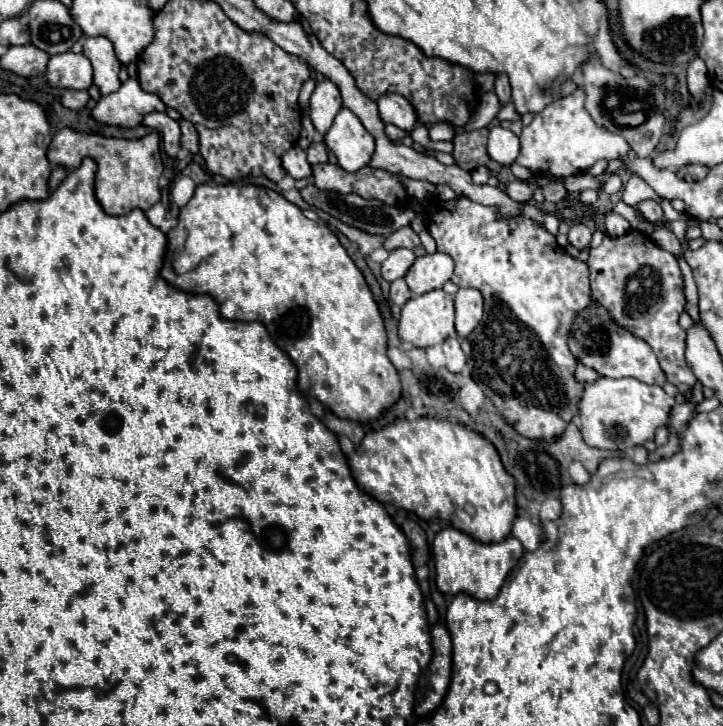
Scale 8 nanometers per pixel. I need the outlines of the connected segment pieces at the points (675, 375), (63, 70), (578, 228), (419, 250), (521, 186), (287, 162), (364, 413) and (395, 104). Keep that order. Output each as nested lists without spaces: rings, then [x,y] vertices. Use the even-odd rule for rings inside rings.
[[[629,231],[617,239],[605,237],[603,243],[589,251],[587,267],[591,273],[591,293],[601,307],[605,307],[617,323],[625,327],[653,349],[661,369],[685,399],[691,399],[691,389],[697,383],[693,369],[685,363],[685,331],[679,325],[679,315],[685,309],[683,275],[677,259],[657,247],[649,235]]]
[[[67,51],[49,59],[45,77],[51,87],[89,89],[93,85],[93,67],[83,53]]]
[[[583,223],[571,225],[571,231],[569,231],[567,237],[569,237],[569,243],[571,243],[575,249],[581,249],[581,251],[587,251],[587,249],[589,249],[591,231],[589,231]]]
[[[401,227],[401,229],[397,229],[393,235],[389,235],[389,237],[385,239],[385,249],[387,249],[387,251],[399,249],[399,247],[413,249],[417,257],[426,254],[426,251],[421,246],[421,241],[419,241],[419,235],[417,235],[411,227]]]
[[[511,181],[511,183],[507,183],[505,193],[515,201],[527,203],[533,197],[533,189],[535,187],[537,187],[535,181]]]
[[[295,145],[295,147],[291,147],[285,155],[283,155],[283,167],[287,169],[287,173],[293,177],[293,179],[313,179],[313,169],[311,169],[311,165],[309,165],[309,161],[307,161],[307,155],[305,155],[305,151],[299,147],[299,145]]]
[[[197,185],[193,199],[179,213],[179,225],[167,233],[167,255],[165,255],[165,265],[161,269],[161,277],[181,291],[211,295],[219,303],[219,311],[225,319],[263,323],[271,339],[277,343],[277,347],[287,351],[287,355],[295,363],[297,373],[299,373],[297,375],[299,391],[303,391],[303,395],[309,395],[321,401],[337,417],[349,419],[355,423],[369,423],[373,419],[379,419],[385,411],[389,411],[399,401],[401,397],[399,373],[387,357],[387,331],[385,331],[379,307],[369,291],[369,285],[365,283],[363,273],[357,269],[353,259],[347,255],[345,247],[339,243],[339,239],[327,225],[307,219],[303,211],[295,203],[287,201],[281,193],[261,187],[261,185],[243,185],[243,187],[239,185]]]
[[[385,93],[379,97],[377,105],[379,105],[379,115],[381,115],[383,123],[393,123],[407,133],[411,133],[419,123],[415,107],[401,95]]]

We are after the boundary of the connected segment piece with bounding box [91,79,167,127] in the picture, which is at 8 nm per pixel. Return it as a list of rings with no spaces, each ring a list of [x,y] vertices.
[[[127,79],[119,91],[101,97],[91,115],[105,125],[137,127],[145,115],[165,109],[159,95],[143,91],[137,79]]]

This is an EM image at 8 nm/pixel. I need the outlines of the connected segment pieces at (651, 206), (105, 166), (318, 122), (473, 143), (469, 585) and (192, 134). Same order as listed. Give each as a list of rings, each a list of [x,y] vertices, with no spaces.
[[[647,199],[647,201],[639,203],[639,205],[637,205],[637,209],[641,211],[641,215],[645,215],[645,219],[651,219],[651,221],[655,221],[655,219],[661,219],[661,217],[663,217],[661,205],[659,205],[659,203],[655,203],[655,201],[651,201],[651,199]]]
[[[65,127],[53,137],[47,157],[51,163],[63,165],[67,169],[79,167],[85,157],[95,159],[99,167],[95,177],[95,197],[101,203],[103,211],[109,215],[125,215],[133,209],[147,211],[161,199],[157,181],[163,173],[163,163],[159,151],[159,135],[155,131],[141,139],[115,139]]]
[[[329,79],[317,83],[313,95],[311,95],[311,121],[319,133],[329,131],[337,111],[341,109],[341,95],[335,83]]]
[[[487,129],[457,133],[453,137],[451,155],[455,159],[455,165],[459,165],[463,171],[469,171],[469,173],[473,173],[479,165],[489,167],[491,173],[499,173],[503,169],[503,165],[493,161],[487,153]]]
[[[447,527],[441,529],[433,541],[433,559],[435,559],[435,583],[437,589],[443,595],[459,595],[465,593],[473,599],[479,601],[489,601],[497,597],[497,591],[501,589],[501,585],[505,583],[505,577],[509,575],[509,571],[517,565],[517,559],[521,559],[523,555],[523,547],[519,543],[519,539],[509,537],[501,543],[491,543],[491,545],[483,545],[475,539],[471,539],[469,535]]]
[[[181,119],[179,125],[181,125],[181,145],[191,153],[199,153],[199,135],[193,123]]]

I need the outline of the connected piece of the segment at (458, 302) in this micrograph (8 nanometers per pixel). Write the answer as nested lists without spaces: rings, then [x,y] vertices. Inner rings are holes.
[[[459,289],[455,293],[455,329],[459,337],[467,337],[483,317],[483,295],[477,289]]]

